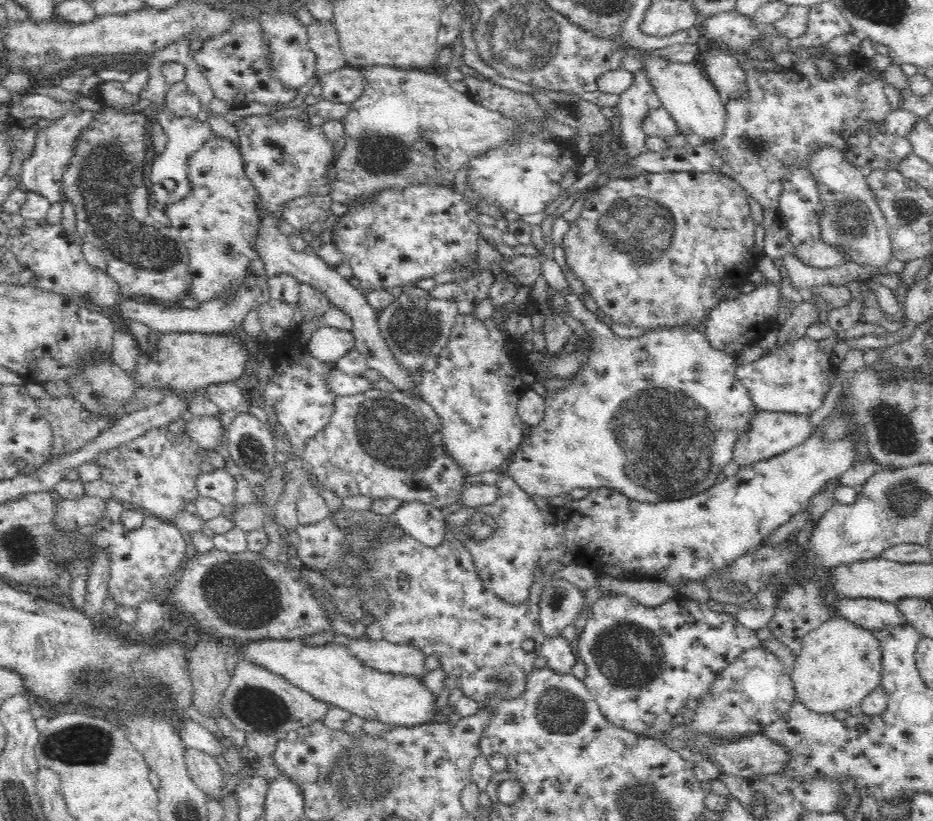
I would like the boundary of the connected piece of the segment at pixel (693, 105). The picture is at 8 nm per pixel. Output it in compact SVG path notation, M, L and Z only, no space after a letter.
M648 53L641 57L642 69L647 71L661 106L672 116L680 132L685 135L696 134L704 139L705 144L724 136L728 122L727 104L720 99L718 89L710 83L711 80L703 72L700 63L670 62Z

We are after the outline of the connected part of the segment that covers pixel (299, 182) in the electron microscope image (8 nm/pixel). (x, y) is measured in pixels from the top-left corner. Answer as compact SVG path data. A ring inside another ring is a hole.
M255 115L238 118L234 124L239 135L239 152L243 158L246 177L256 188L261 204L274 216L271 224L276 225L280 218L280 210L284 202L304 196L304 194L330 194L331 184L327 181L330 167L334 168L333 144L324 137L321 128L311 126L308 116L288 118L288 120L273 120L269 115Z

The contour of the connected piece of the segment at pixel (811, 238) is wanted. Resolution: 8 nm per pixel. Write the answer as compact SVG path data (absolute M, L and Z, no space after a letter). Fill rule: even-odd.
M796 162L792 166L786 166L785 178L781 180L781 185L777 212L784 220L785 232L789 235L794 257L814 268L832 268L853 261L850 255L851 248L824 242L822 223L820 223L824 205L819 195L818 184L807 168L798 167Z

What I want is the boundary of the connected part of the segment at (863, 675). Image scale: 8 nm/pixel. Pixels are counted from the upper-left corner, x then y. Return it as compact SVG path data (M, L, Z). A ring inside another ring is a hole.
M843 617L824 622L804 635L801 654L789 671L797 701L820 714L859 706L863 698L881 686L883 656L882 644L875 632Z

